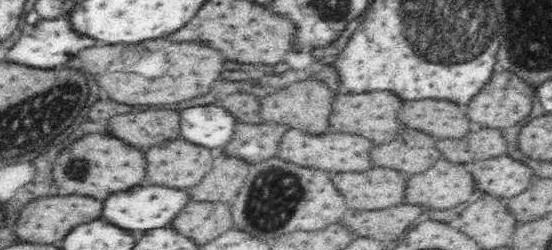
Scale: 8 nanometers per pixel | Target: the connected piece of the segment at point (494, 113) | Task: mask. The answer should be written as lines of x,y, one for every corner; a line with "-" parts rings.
493,73
491,79
479,89
479,93
467,103
465,109
465,117
467,121
475,121
481,127
511,127
521,121
529,111
531,111
531,95
534,91
527,91
525,83
521,83
521,79
511,75
511,73

